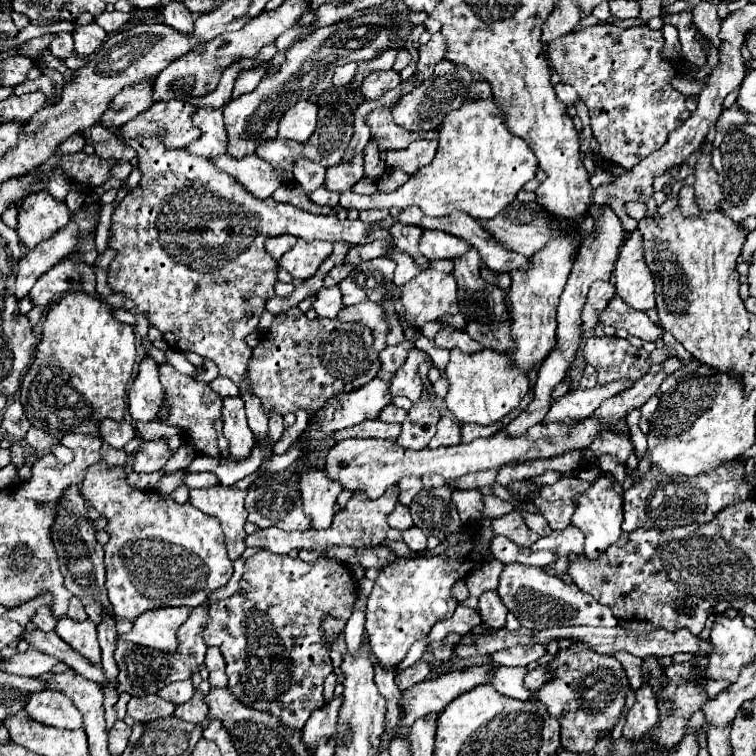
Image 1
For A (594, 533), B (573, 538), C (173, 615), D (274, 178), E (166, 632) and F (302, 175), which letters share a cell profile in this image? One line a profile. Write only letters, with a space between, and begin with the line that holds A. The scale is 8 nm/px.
A
B
C E
D
F

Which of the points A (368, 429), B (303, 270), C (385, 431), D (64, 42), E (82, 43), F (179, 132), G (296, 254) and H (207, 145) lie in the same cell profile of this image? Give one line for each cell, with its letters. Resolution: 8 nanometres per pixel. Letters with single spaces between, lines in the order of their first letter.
A C
B G
D
E
F
H

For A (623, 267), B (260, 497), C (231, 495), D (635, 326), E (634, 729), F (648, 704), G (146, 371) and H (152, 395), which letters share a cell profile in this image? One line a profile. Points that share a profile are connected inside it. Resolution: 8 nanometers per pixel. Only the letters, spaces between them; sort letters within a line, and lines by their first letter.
A
B
C
D
E F
G H

